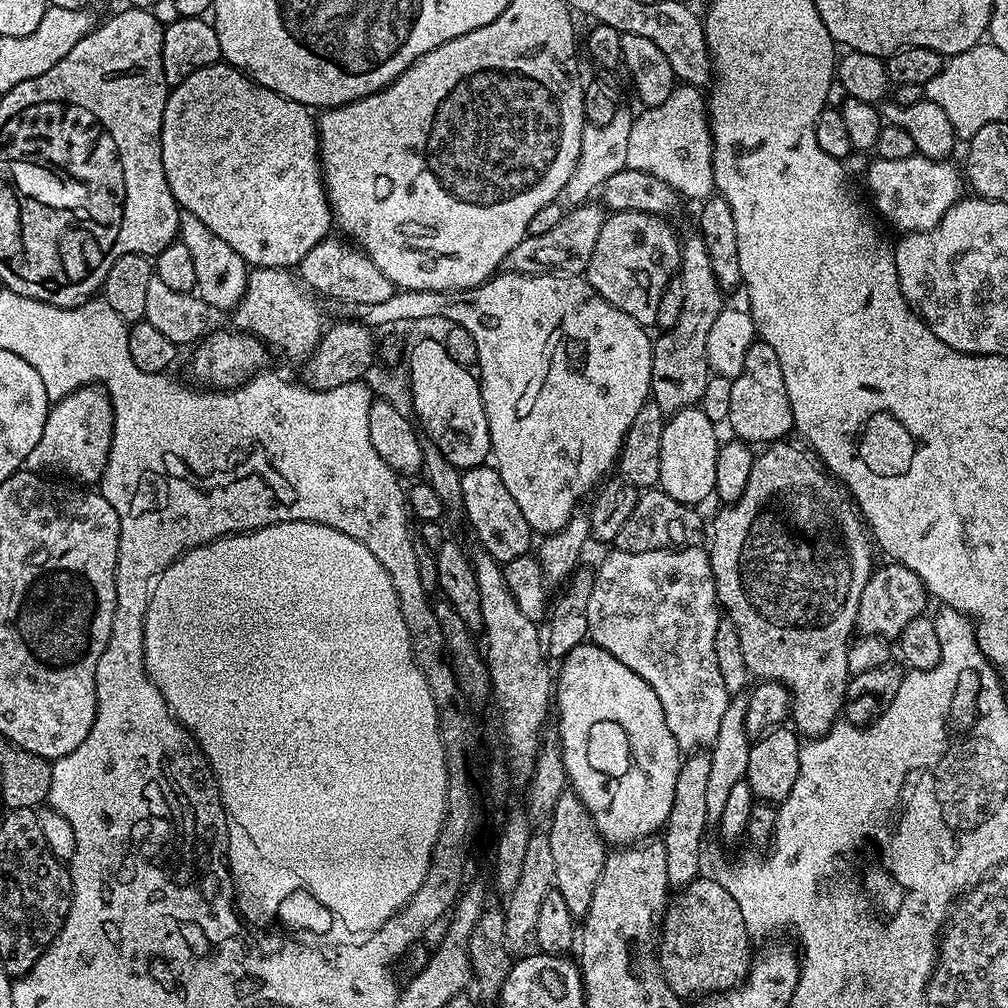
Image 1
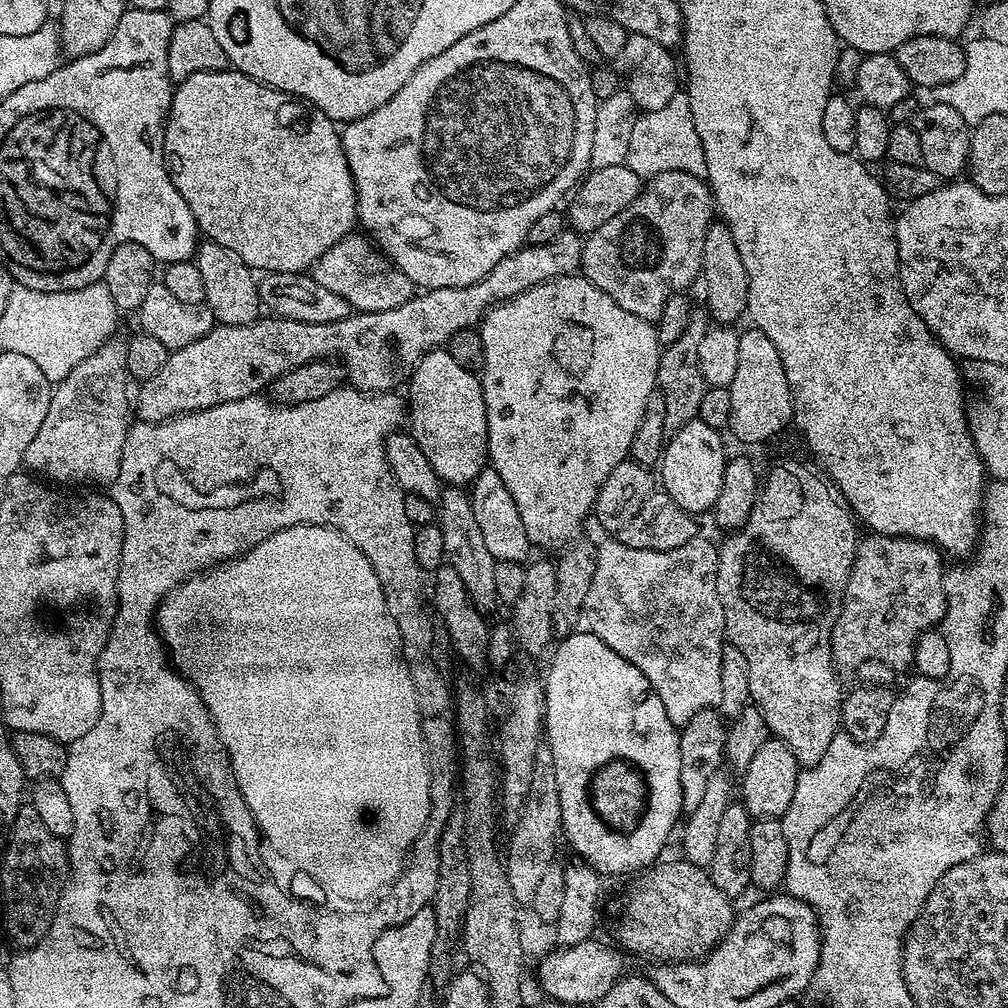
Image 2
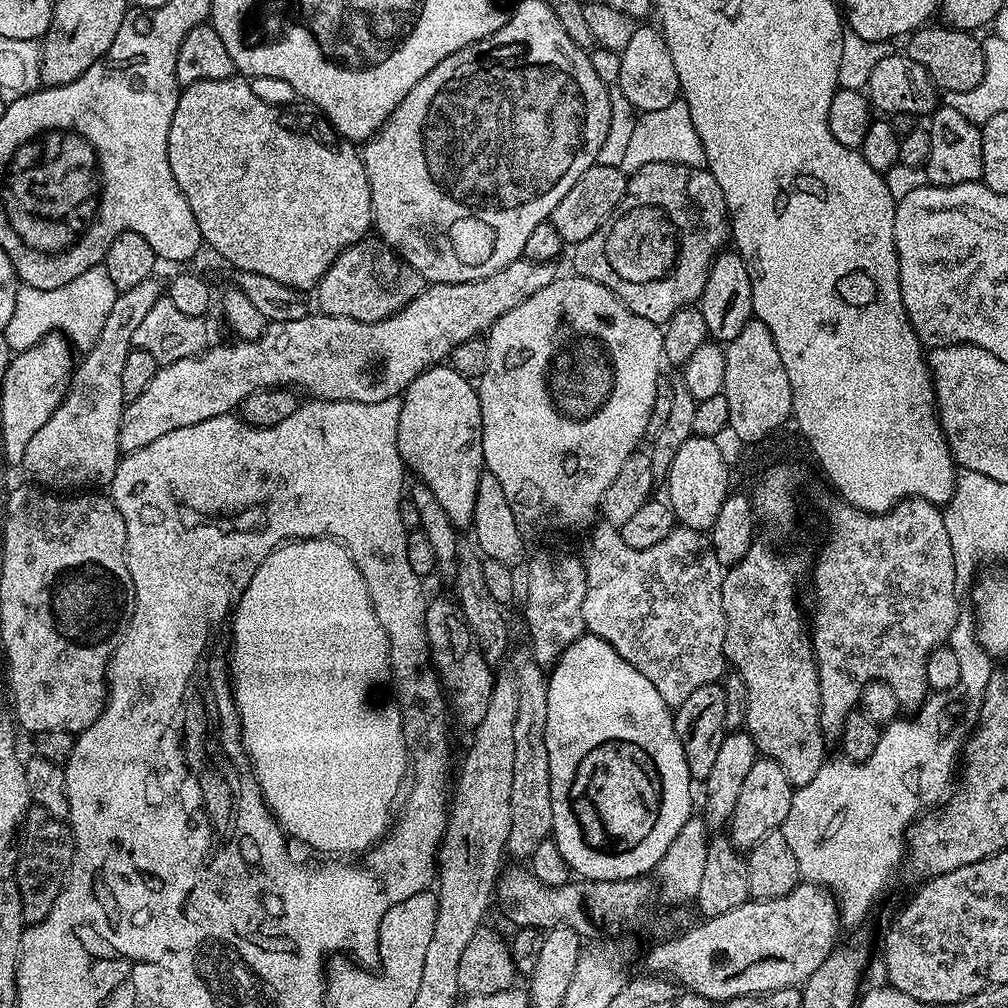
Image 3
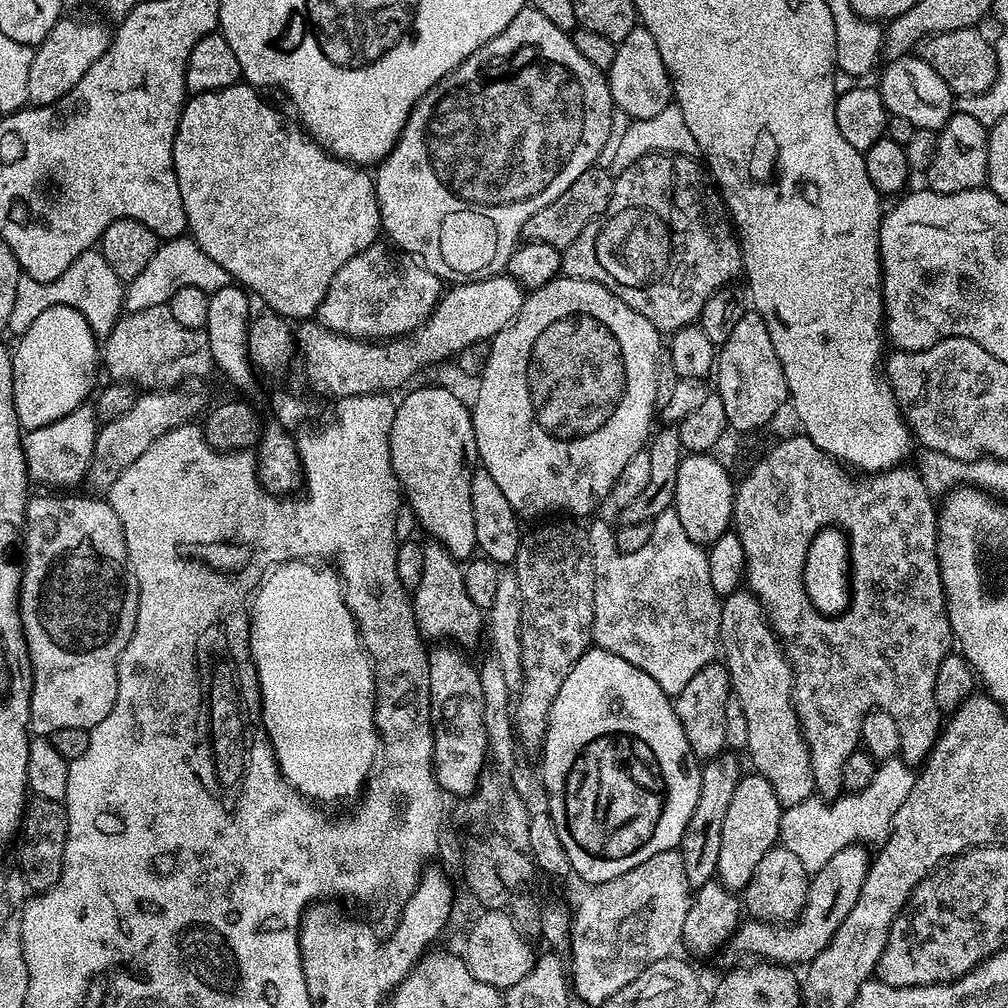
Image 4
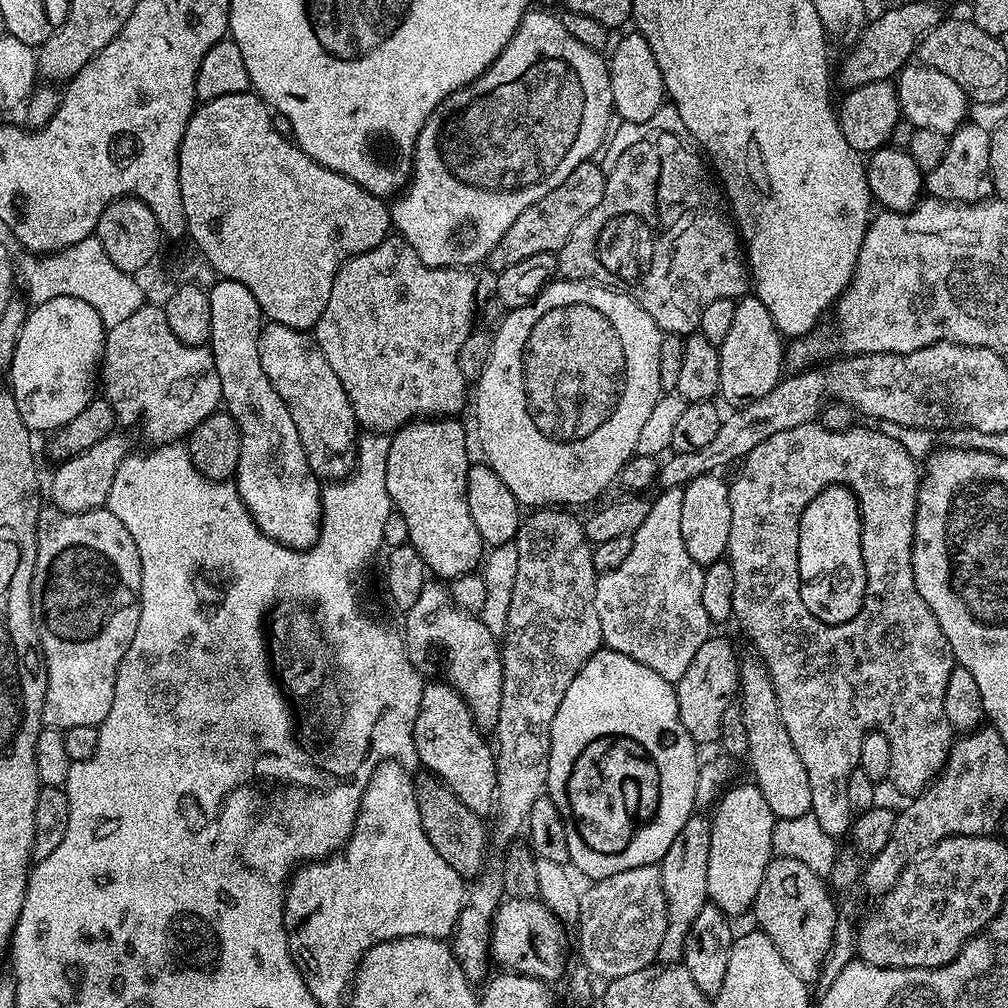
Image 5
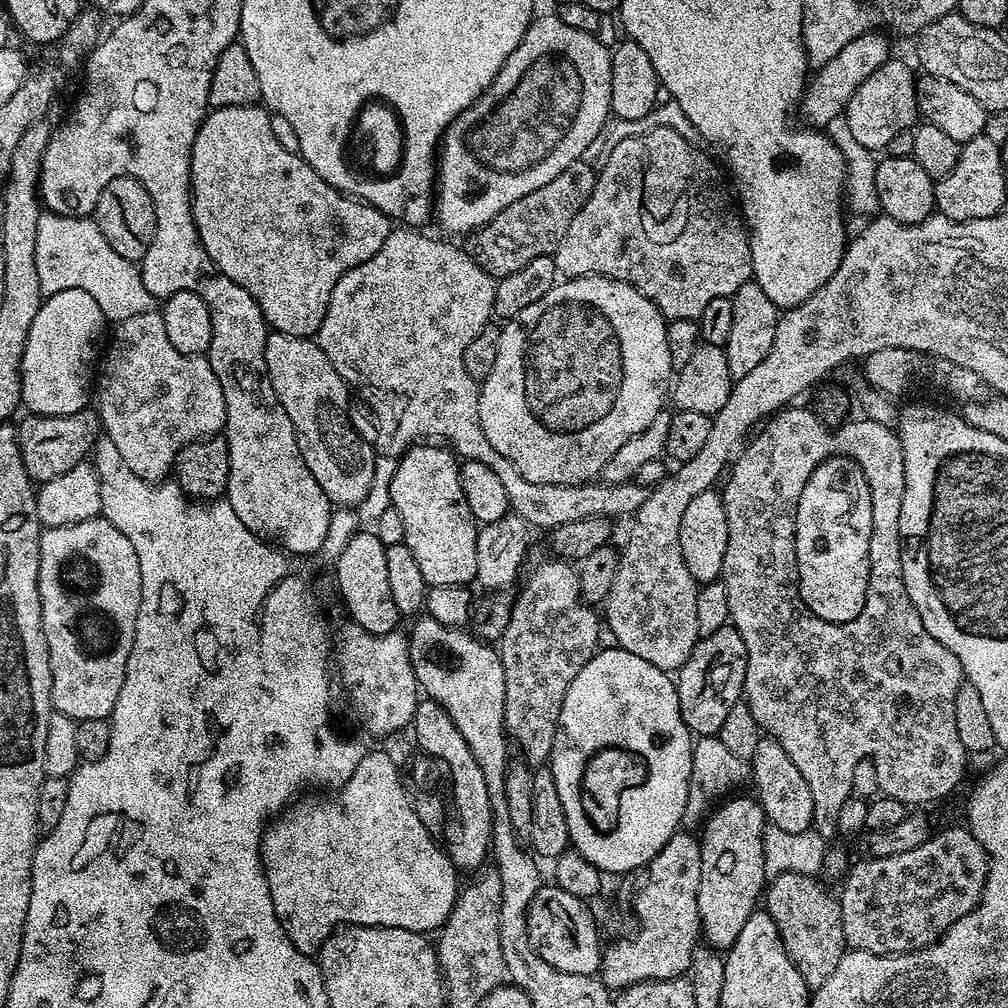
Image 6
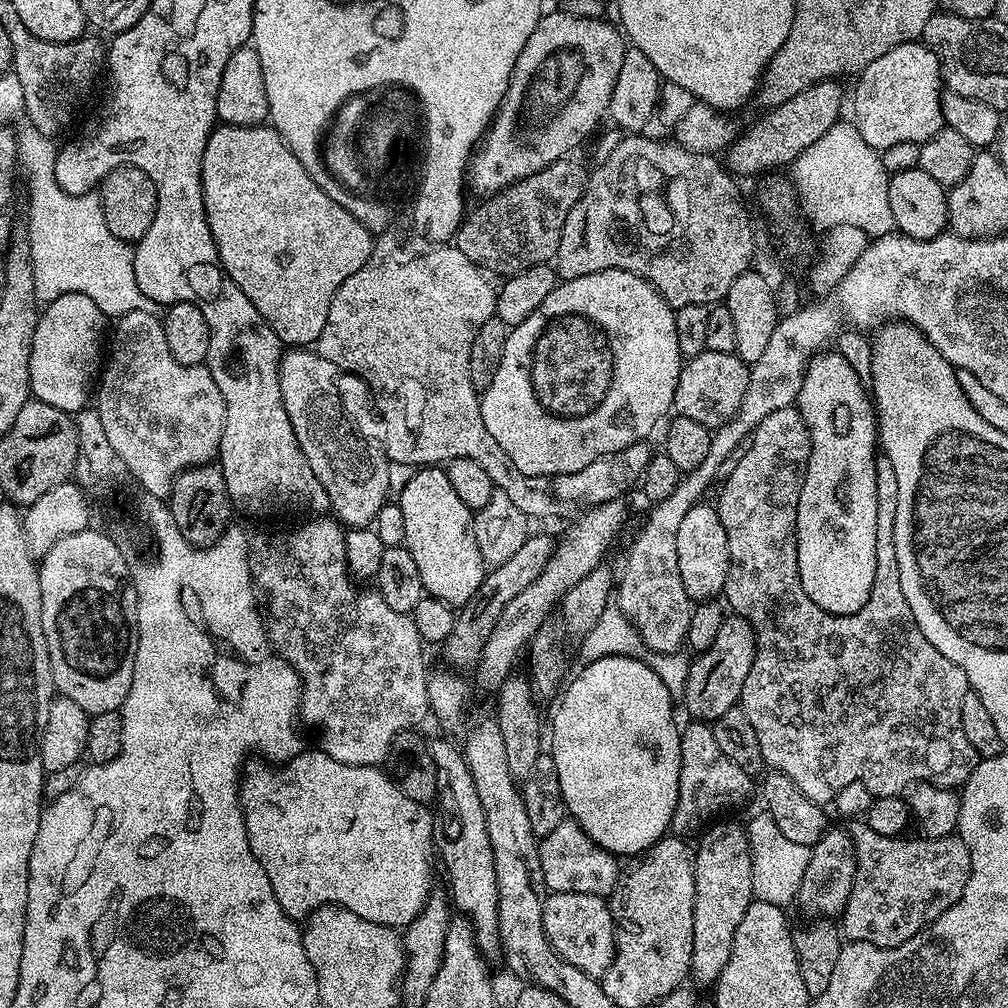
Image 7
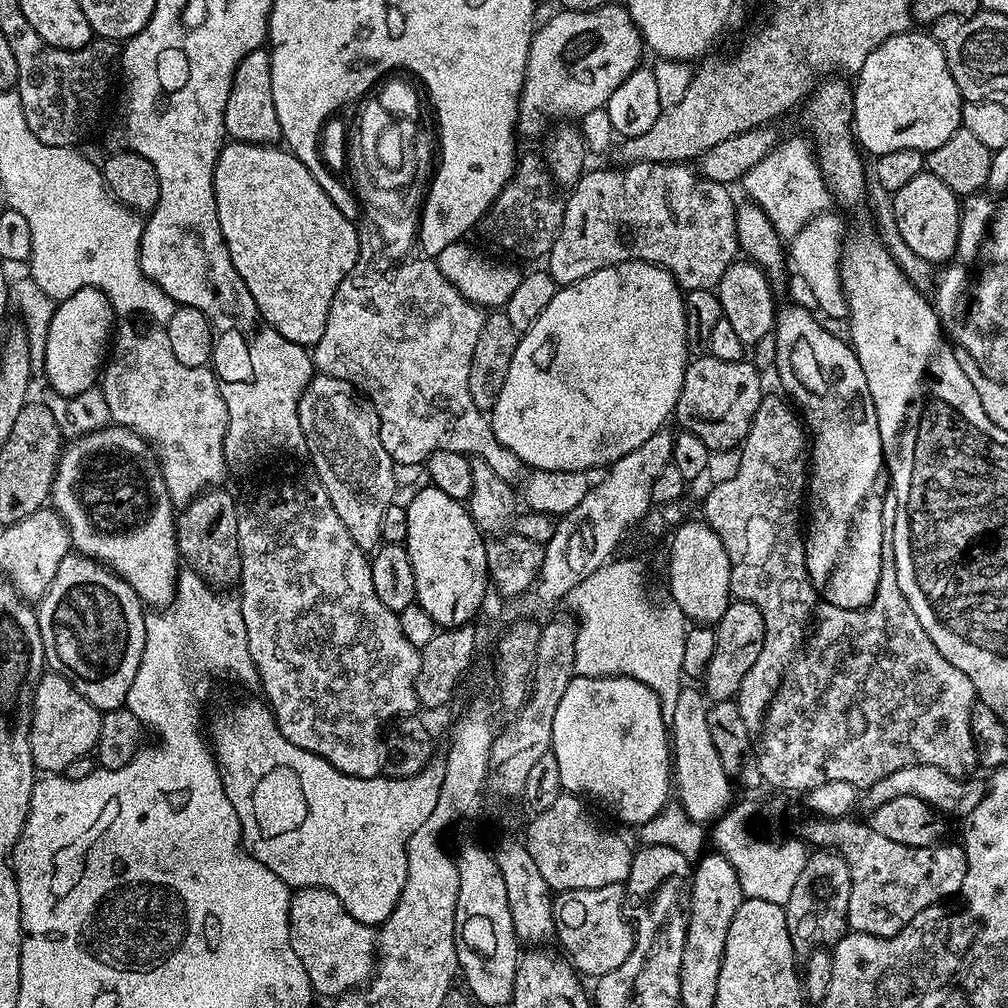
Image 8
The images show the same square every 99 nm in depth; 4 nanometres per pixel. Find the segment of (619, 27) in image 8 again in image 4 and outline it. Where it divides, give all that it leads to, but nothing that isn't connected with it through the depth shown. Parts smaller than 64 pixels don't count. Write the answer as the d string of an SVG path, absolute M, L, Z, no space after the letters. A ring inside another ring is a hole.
M526 6L521 12L514 14L514 22L510 22L510 26L502 30L502 34L490 38L486 46L474 50L470 58L466 58L453 72L443 76L412 107L412 113L400 132L398 142L374 172L383 235L401 252L416 257L444 282L467 282L503 273L508 267L510 254L521 243L524 227L526 222L530 222L530 217L538 214L542 206L550 206L550 202L554 202L558 194L566 191L581 174L586 174L586 170L599 161L602 146L606 146L606 138L610 138L613 111L607 75L601 69L590 66L586 58L582 58L582 53L574 47L569 33L554 26L538 10Z

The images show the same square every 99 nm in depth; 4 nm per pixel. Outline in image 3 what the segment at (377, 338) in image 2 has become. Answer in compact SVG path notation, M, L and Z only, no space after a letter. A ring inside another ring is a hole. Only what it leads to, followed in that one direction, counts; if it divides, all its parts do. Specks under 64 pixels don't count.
M521 258L474 282L428 284L402 310L378 322L309 314L294 322L271 322L256 340L237 339L236 344L213 343L199 356L157 367L146 390L142 390L138 398L125 403L122 422L118 426L120 451L127 454L142 450L142 446L150 446L154 438L162 438L162 434L170 434L170 430L182 430L182 426L194 426L198 422L206 422L206 418L227 416L239 409L247 396L263 388L291 388L301 393L309 392L309 397L321 400L386 402L386 398L404 393L418 374L447 361L462 342L483 337L494 322L502 318L502 314L510 314L514 306L522 306L526 298L538 294L538 290L546 290L546 286L558 278L556 267L555 263Z

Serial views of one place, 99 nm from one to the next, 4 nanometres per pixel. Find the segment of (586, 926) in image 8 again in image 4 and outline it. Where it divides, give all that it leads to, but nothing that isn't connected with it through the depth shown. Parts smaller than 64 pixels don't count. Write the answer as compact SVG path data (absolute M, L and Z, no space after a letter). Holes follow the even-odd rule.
M484 910L479 914L481 916L473 922L472 929L468 932L468 941L464 944L462 959L468 963L470 974L474 974L478 982L486 982L486 986L506 990L522 982L522 978L526 978L526 974L532 972L534 967L533 945L528 938L514 928L514 922L507 911Z

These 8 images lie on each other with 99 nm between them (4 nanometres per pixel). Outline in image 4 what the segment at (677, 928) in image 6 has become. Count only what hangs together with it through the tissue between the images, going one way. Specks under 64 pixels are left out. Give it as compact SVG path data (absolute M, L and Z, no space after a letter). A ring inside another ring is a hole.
M725 750L707 761L700 774L698 806L694 806L694 814L678 845L680 857L686 866L686 878L693 889L700 888L716 876L718 849L722 847L722 822L726 819L726 809L730 807L734 786L738 786L742 775L740 760L736 756L739 755L735 751Z

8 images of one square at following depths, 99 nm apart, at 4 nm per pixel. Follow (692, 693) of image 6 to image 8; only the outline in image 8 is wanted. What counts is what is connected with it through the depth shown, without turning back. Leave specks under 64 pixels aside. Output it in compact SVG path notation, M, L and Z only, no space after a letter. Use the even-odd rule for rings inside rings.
M733 599L726 614L714 625L716 641L714 655L706 666L702 677L702 688L709 701L730 700L735 697L742 686L742 678L750 674L758 654L762 651L762 642L766 638L766 622L762 622L762 610L745 600Z

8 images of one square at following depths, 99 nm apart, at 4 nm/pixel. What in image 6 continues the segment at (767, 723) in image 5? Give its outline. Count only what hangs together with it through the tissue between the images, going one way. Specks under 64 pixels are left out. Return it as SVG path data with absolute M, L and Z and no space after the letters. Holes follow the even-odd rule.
M761 738L758 750L754 750L754 758L750 762L751 783L756 783L755 795L764 807L764 819L768 824L778 826L778 830L787 830L789 834L807 832L812 828L812 799L810 786L806 786L806 778L802 778L798 766L790 762L790 754L778 746L771 738Z

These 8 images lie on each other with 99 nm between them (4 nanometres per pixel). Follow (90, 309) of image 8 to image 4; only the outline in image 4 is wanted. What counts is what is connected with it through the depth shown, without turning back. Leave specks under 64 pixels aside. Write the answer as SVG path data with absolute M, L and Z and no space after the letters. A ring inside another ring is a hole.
M55 304L34 322L25 332L19 333L17 344L14 344L14 410L18 410L18 422L21 429L41 428L52 424L58 418L70 414L81 407L88 395L93 395L96 384L96 368L98 372L98 337L92 333L84 315L65 304Z

